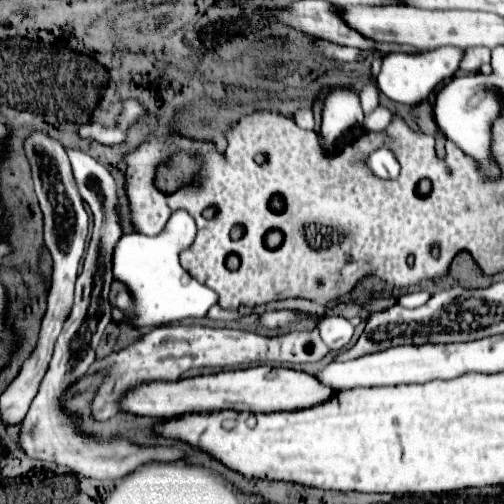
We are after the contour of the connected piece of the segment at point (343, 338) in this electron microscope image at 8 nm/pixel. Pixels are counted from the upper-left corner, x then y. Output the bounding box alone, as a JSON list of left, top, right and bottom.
[318,316,354,352]

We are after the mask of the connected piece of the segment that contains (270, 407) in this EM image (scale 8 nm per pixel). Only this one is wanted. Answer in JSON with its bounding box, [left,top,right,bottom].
[122,366,336,416]

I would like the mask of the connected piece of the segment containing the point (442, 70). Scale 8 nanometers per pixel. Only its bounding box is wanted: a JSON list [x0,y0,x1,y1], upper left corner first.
[378,46,462,106]

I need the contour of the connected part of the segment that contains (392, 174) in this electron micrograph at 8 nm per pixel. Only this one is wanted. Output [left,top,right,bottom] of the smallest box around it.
[368,148,400,180]

